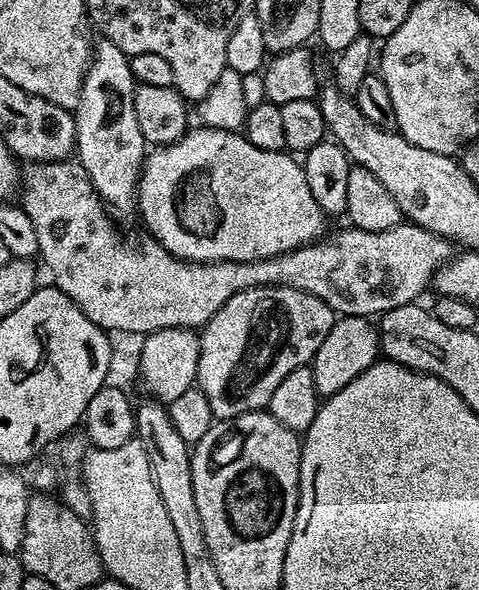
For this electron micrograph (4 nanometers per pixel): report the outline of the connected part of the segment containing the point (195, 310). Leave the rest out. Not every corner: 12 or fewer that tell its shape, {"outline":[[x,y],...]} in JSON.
{"outline":[[76,159],[20,206],[53,286],[103,331],[203,328],[302,289],[340,317],[417,302],[454,255],[401,221],[250,262],[125,245]]}

